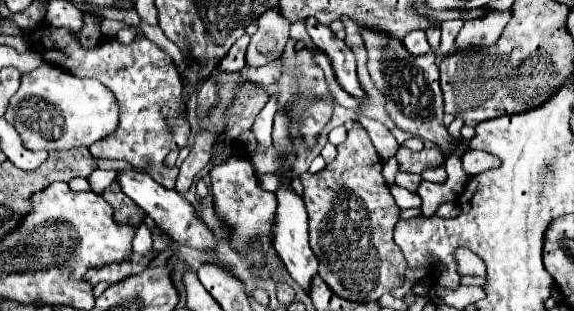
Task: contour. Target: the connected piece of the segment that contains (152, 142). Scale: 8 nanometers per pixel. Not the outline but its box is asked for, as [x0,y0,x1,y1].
[28,24,188,188]

